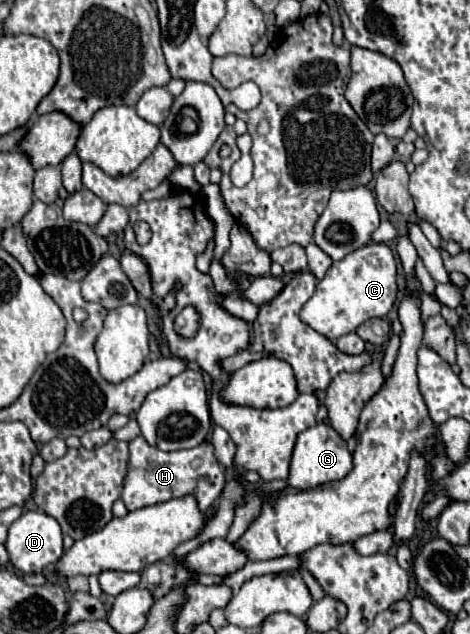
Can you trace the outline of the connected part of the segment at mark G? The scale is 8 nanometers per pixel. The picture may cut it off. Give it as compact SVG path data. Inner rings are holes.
M316 423L314 427L302 431L296 439L288 485L294 489L314 489L322 483L346 477L350 469L352 469L352 453L348 451L346 441L328 423Z

